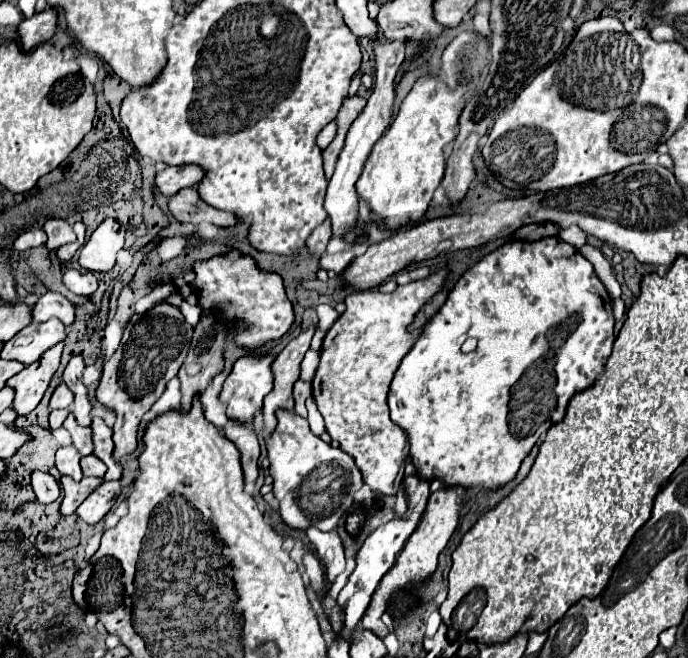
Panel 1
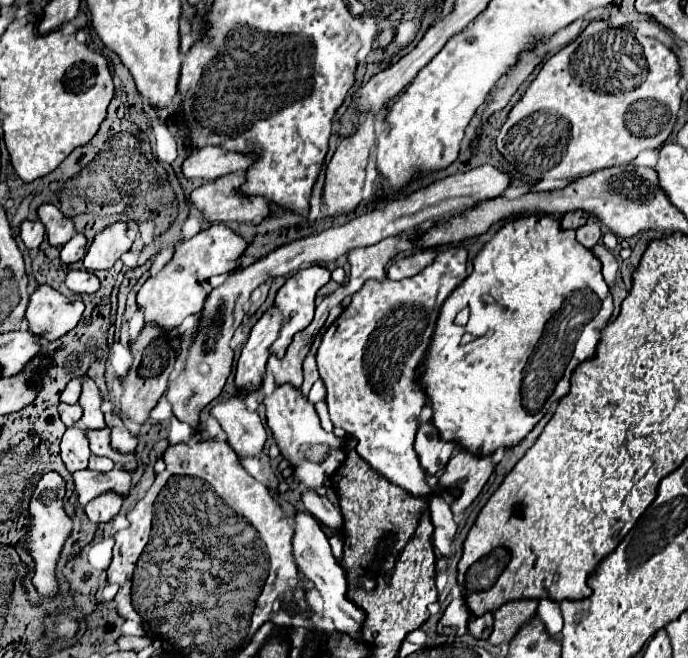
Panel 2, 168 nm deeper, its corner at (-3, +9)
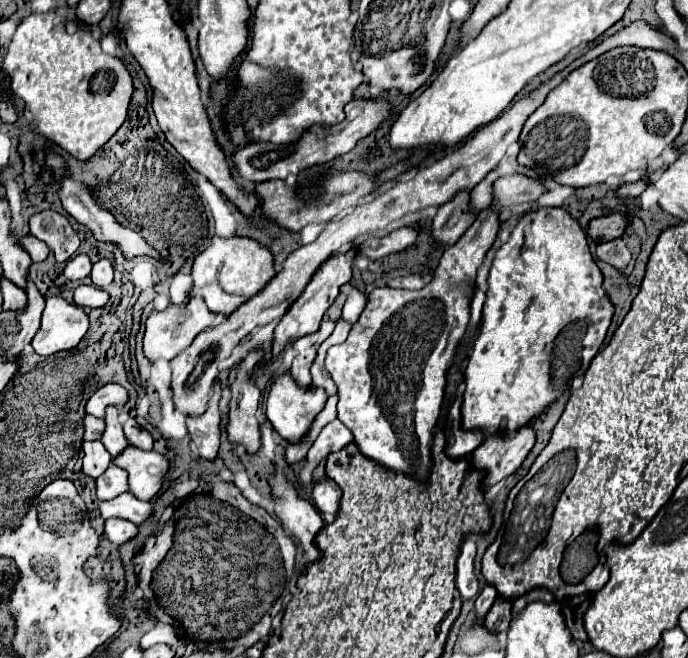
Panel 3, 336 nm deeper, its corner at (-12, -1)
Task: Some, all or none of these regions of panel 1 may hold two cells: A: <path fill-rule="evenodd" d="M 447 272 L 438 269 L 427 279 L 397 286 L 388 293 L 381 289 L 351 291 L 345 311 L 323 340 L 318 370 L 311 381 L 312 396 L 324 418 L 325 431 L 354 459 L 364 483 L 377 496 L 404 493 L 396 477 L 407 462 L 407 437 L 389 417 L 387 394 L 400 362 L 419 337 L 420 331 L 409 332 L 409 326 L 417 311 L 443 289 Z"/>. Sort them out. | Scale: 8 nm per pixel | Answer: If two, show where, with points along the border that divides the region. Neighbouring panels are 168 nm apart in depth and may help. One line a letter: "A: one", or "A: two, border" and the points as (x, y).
A: one

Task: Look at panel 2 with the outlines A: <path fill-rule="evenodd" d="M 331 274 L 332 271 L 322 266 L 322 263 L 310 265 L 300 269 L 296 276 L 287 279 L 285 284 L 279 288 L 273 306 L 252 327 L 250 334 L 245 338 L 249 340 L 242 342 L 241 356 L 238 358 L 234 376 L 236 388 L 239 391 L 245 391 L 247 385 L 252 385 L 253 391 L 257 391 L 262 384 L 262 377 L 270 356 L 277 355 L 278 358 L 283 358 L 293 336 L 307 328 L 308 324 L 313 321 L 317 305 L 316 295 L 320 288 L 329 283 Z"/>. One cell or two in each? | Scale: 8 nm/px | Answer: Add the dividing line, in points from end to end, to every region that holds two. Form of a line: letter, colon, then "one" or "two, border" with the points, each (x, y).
A: one

